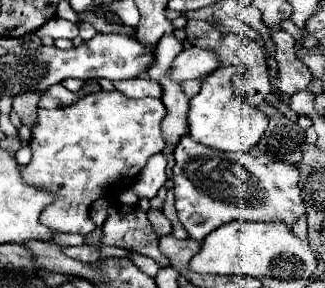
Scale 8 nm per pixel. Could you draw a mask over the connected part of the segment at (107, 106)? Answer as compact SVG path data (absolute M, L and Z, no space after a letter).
M96 92L96 94L88 94L84 98L80 98L76 104L72 106L66 106L66 108L56 108L56 110L38 110L38 126L32 130L32 140L30 140L30 150L32 150L32 160L28 166L22 168L22 180L28 182L28 186L36 186L36 188L46 188L54 194L54 202L50 206L46 206L46 210L42 210L42 224L54 232L70 232L70 234L88 234L90 230L94 230L94 222L90 220L90 206L98 200L98 198L104 198L108 194L112 194L112 190L116 190L118 186L132 186L134 180L138 178L140 170L146 166L148 158L162 152L166 148L164 140L162 140L162 130L160 130L160 122L162 118L166 116L166 110L164 110L164 104L162 100L158 98L140 98L140 100L134 100L134 98L126 98L124 94L120 92Z

